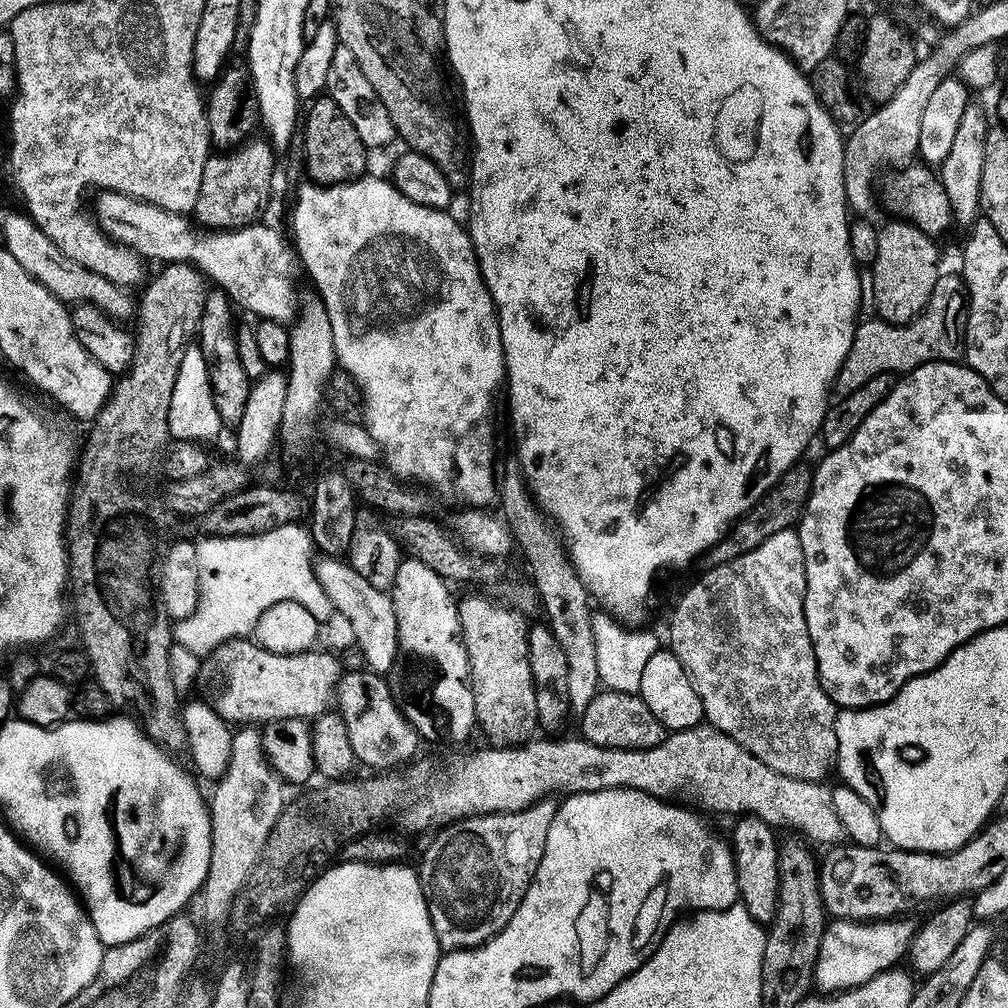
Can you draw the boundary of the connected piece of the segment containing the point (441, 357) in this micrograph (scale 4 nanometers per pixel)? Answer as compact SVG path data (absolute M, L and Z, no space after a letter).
M365 174L357 179L349 180L347 184L329 184L321 186L315 182L304 182L304 185L296 192L296 205L290 208L290 218L292 214L292 236L296 239L294 242L294 252L304 263L304 268L308 271L310 279L316 283L315 290L321 300L324 301L326 311L329 312L330 327L333 331L334 350L336 351L336 363L356 383L356 389L360 392L362 401L362 423L367 428L369 434L373 436L374 442L377 443L382 453L383 463L388 471L395 474L397 480L405 482L415 482L417 485L423 486L425 489L437 492L440 496L445 496L448 500L453 500L458 506L467 506L469 508L487 509L489 506L495 505L498 500L498 464L496 468L496 395L501 395L502 389L506 384L506 369L504 367L504 346L502 344L502 334L500 333L500 319L496 313L496 303L492 301L492 295L488 293L488 288L484 284L484 279L480 273L480 267L476 261L476 251L472 249L472 239L468 236L467 227L463 223L460 224L451 216L451 211L442 208L431 208L430 206L422 206L418 202L414 202L410 198L406 198L396 185L389 182L387 179L379 180L376 176Z

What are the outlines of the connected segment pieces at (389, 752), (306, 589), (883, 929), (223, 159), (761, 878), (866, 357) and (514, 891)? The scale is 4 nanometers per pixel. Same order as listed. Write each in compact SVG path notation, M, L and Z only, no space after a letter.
M371 670L345 671L336 683L334 708L346 724L348 741L353 757L368 770L396 770L407 765L408 760L422 745L422 737L415 726L404 717L398 700L392 697L383 675Z
M301 523L283 524L254 536L210 534L195 545L200 594L191 616L173 623L172 637L197 658L208 656L224 641L253 633L263 612L280 601L297 602L319 622L334 610L317 580L311 531Z
M893 918L865 922L862 920L833 919L825 927L822 934L821 948L818 950L814 973L815 987L817 989L820 987L824 991L821 993L824 994L847 992L849 989L872 983L872 979L880 972L885 972L897 965L899 963L897 961L905 957L914 933L914 924L911 924L908 920L910 919Z
M251 137L234 149L209 155L202 170L202 184L199 186L198 198L192 211L193 217L196 216L202 224L201 227L208 230L232 231L244 228L259 219L264 205L267 204L270 197L271 182L276 177L276 170L274 170L276 152L265 137L258 137Z
M741 815L740 820L732 828L732 861L736 866L736 881L738 882L738 900L744 904L749 914L763 926L768 926L775 918L779 900L779 852L778 839L773 825L762 822L762 818Z
M941 274L934 282L934 290L926 306L908 324L889 324L887 320L861 319L856 325L854 342L842 362L840 372L834 381L835 391L841 397L849 396L862 382L870 382L878 374L907 374L923 364L933 364L939 360L956 362L965 355L965 324L968 302L964 279L960 274Z
M552 796L514 812L480 813L453 821L425 850L418 875L441 951L479 948L509 924L535 879L546 835L559 808Z

